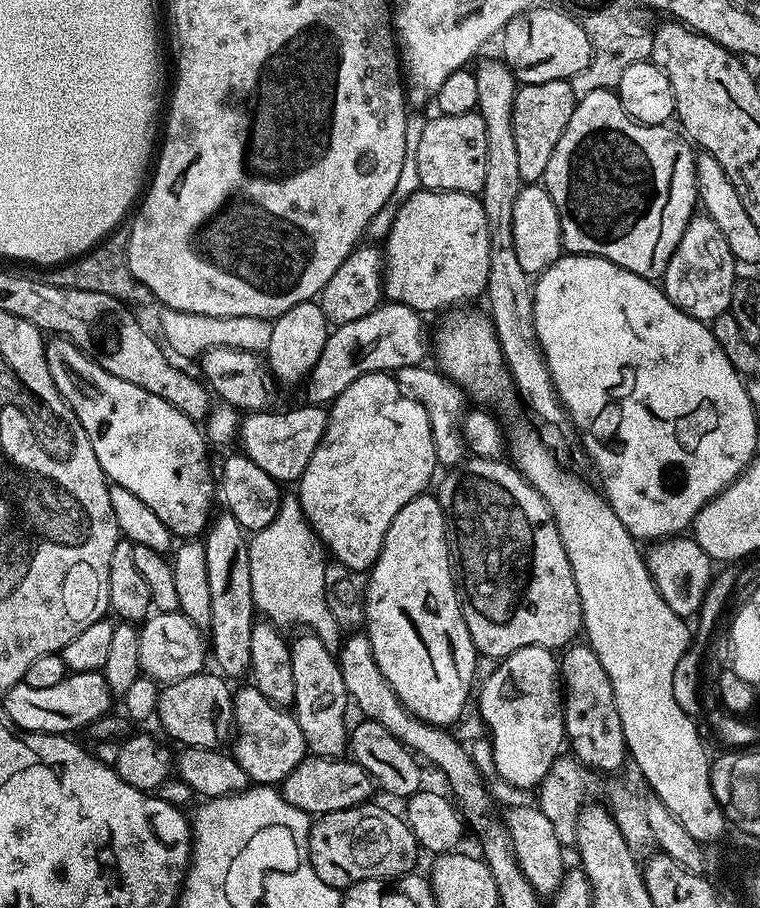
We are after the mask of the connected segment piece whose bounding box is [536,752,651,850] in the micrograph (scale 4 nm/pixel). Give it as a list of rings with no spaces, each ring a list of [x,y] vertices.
[[[562,752],[551,763],[550,769],[546,772],[546,777],[538,785],[537,794],[537,807],[540,807],[543,814],[549,819],[550,826],[553,827],[554,834],[557,835],[562,846],[570,846],[575,843],[580,809],[590,797],[603,800],[610,806],[616,804],[616,808],[613,807],[612,810],[616,825],[633,850],[640,850],[640,847],[651,841],[646,817],[650,789],[645,782],[641,767],[631,758],[625,761],[620,772],[604,775],[585,767],[570,752]]]

